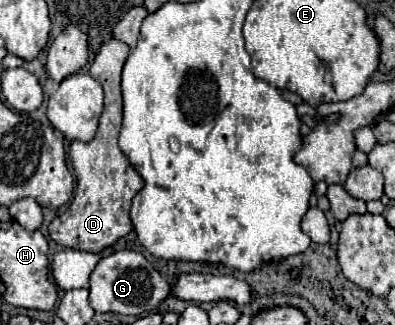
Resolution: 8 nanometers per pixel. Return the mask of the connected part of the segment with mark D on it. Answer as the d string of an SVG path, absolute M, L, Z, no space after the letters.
M111 38L107 44L101 46L99 54L91 64L91 76L103 86L105 90L105 110L99 120L97 136L91 142L71 142L71 164L77 176L77 190L71 206L53 218L49 224L49 236L67 248L83 250L91 254L99 254L105 248L113 246L119 238L131 232L131 218L129 208L133 196L143 188L141 176L133 170L125 154L117 146L121 122L123 122L123 100L121 100L121 70L129 56L129 46L121 40Z

